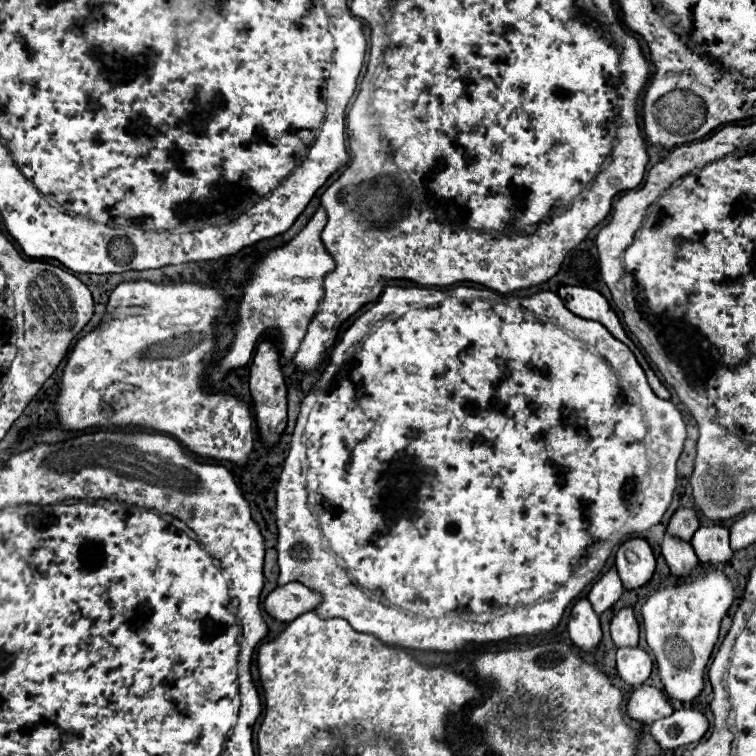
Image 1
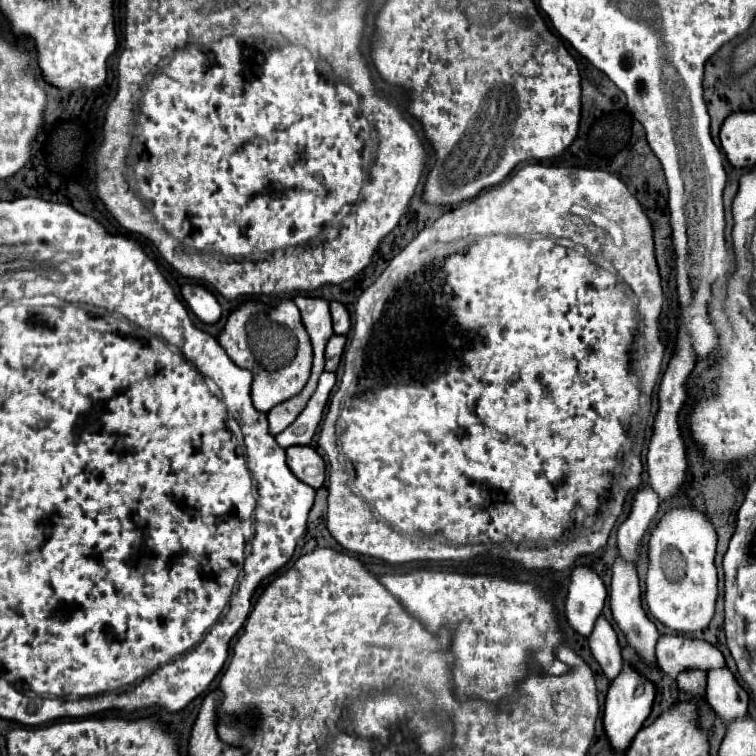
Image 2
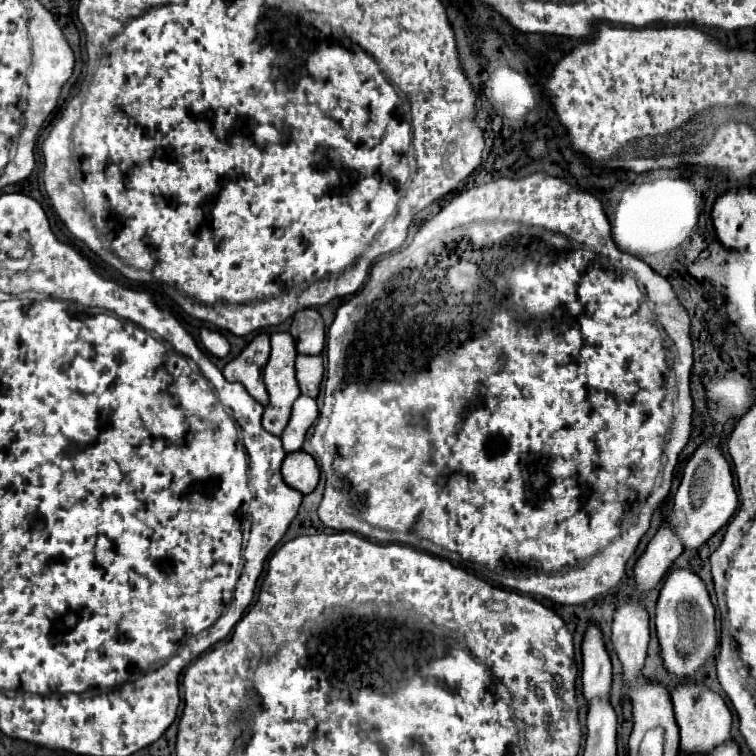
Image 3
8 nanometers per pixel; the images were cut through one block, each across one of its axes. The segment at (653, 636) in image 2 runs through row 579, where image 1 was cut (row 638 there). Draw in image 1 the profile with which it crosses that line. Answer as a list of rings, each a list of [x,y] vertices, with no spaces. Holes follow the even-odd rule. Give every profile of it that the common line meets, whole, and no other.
[[[622,608],[610,622],[610,634],[614,644],[620,646],[636,646],[638,644],[638,622],[632,608]]]

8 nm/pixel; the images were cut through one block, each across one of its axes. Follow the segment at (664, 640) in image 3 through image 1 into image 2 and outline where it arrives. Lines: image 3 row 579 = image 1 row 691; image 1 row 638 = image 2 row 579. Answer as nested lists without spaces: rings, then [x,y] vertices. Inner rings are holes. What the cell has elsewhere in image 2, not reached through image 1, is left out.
[[[670,510],[658,522],[648,542],[648,576],[646,576],[646,604],[652,616],[656,616],[666,628],[676,632],[696,632],[710,624],[714,616],[714,604],[718,596],[718,576],[714,566],[716,532],[710,520],[700,510]]]

